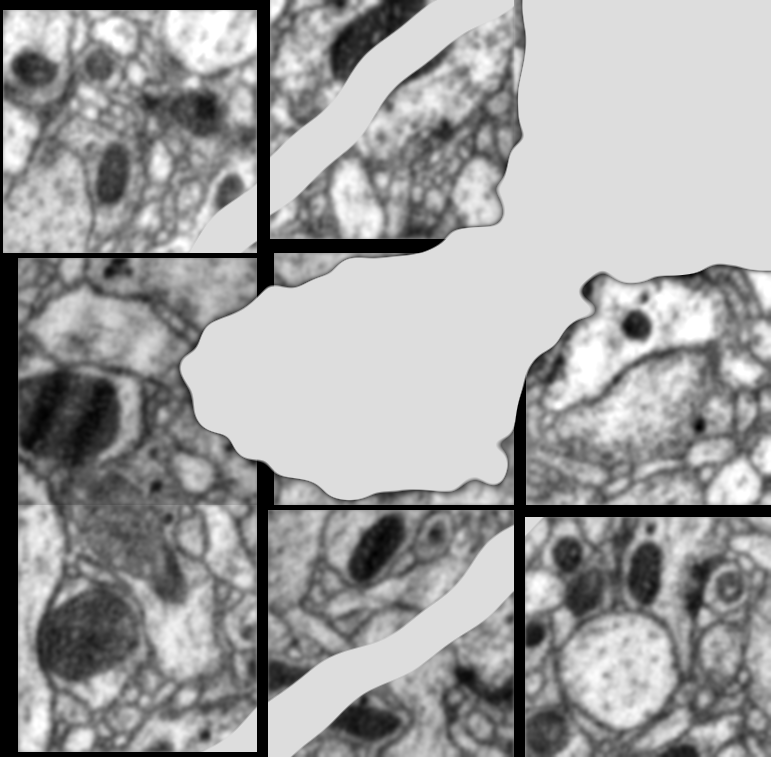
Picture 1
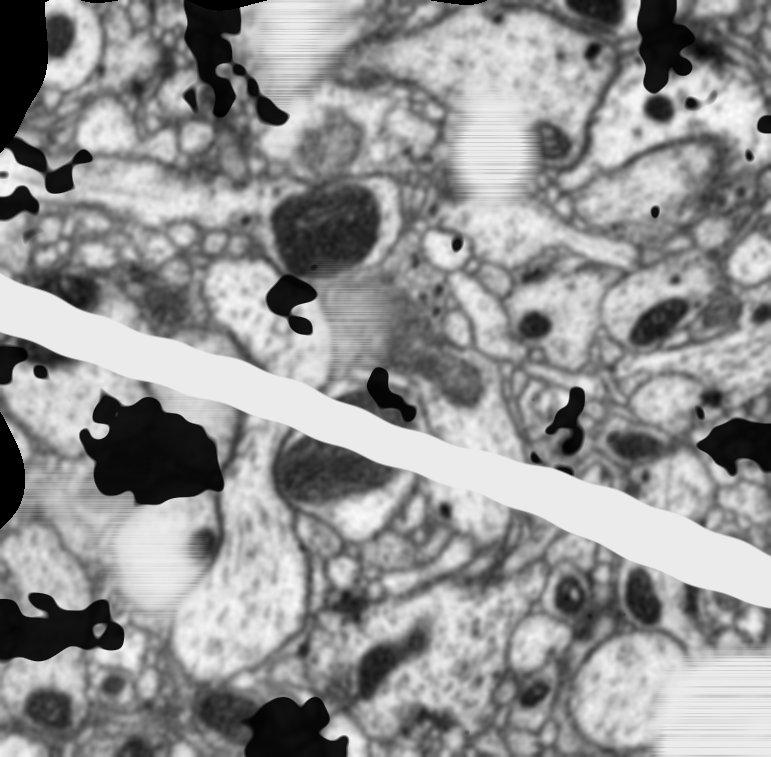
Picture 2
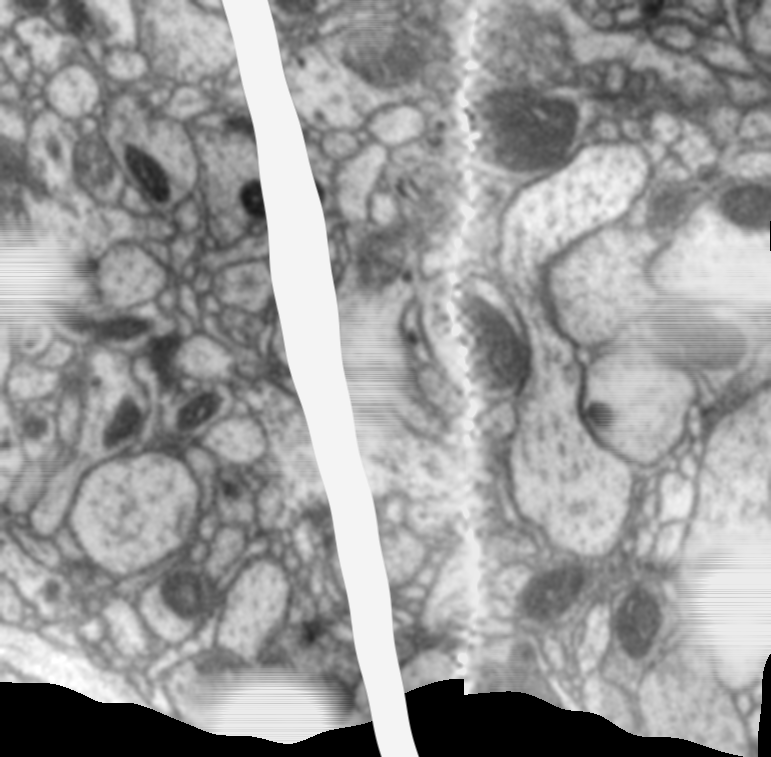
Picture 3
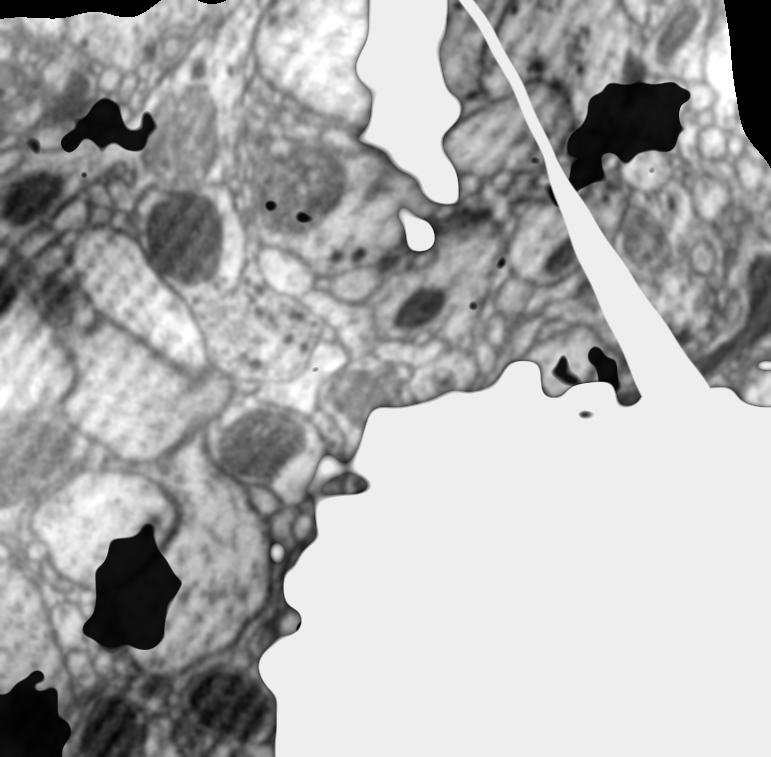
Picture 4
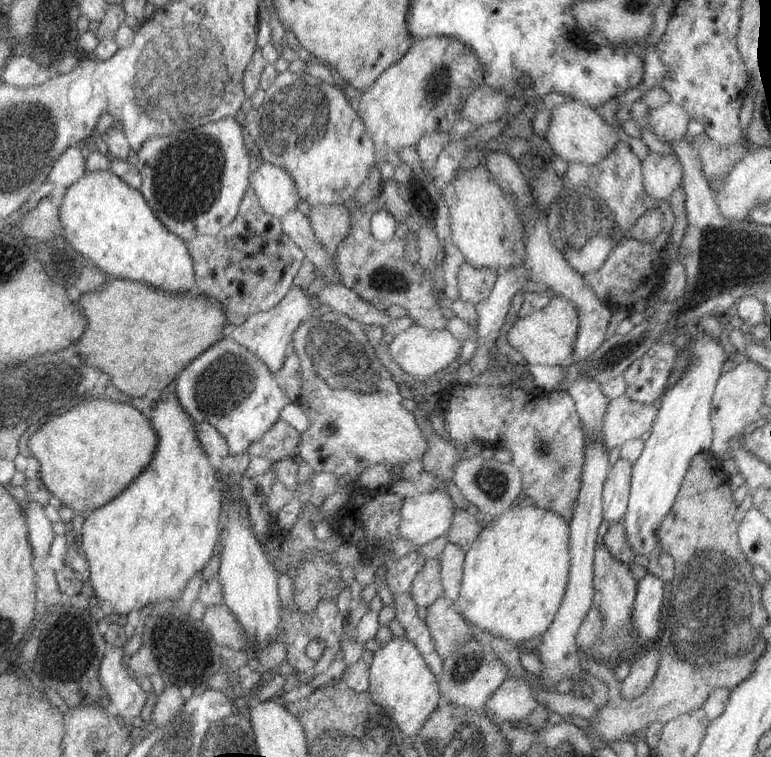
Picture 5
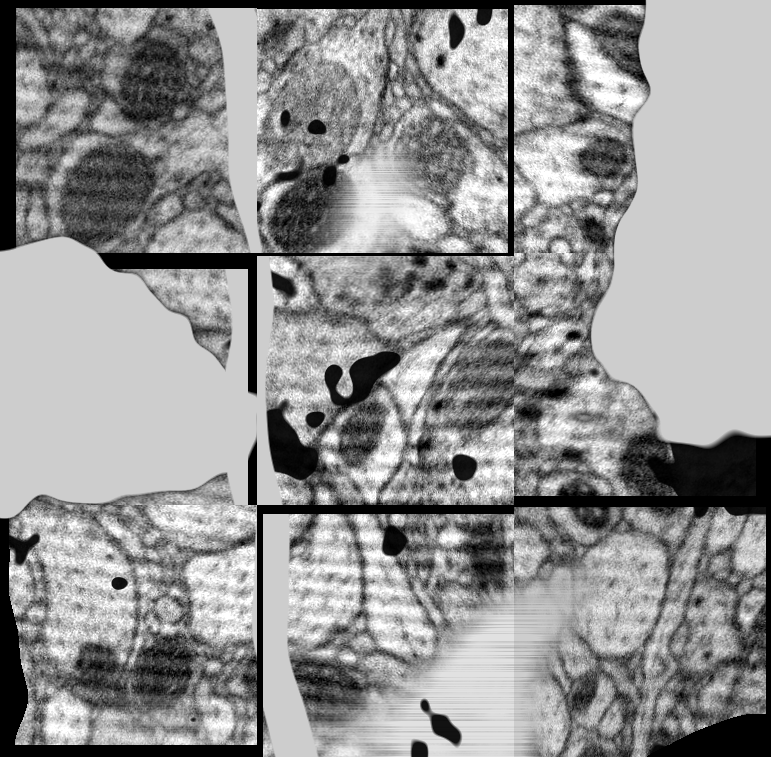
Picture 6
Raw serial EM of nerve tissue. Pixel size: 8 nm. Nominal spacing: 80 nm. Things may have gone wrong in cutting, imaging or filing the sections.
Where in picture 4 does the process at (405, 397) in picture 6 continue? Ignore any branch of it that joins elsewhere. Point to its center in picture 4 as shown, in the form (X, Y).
(296, 395)

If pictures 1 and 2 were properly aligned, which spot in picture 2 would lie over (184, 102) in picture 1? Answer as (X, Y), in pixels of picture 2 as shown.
(209, 700)

